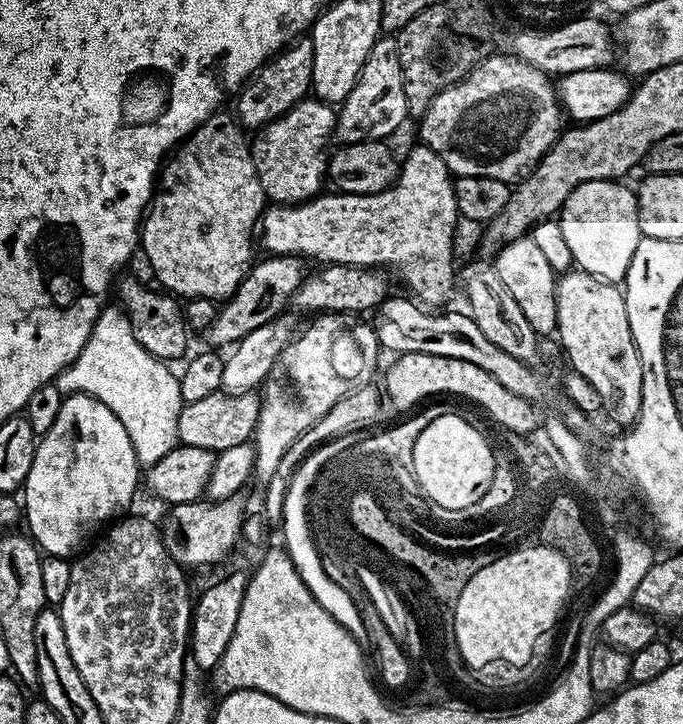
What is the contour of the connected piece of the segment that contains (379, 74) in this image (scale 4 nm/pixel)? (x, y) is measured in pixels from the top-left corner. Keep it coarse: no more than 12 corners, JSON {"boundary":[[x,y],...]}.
{"boundary":[[381,35],[338,108],[347,143],[384,142],[409,119],[402,58]]}

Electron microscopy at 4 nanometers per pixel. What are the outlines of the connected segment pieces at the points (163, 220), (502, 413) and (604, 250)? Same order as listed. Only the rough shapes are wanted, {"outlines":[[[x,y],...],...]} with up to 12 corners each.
{"outlines":[[[239,123],[153,199],[155,283],[223,302],[254,263],[262,168]],[[401,353],[382,383],[404,410],[452,394],[509,433],[533,435],[535,405],[458,358]],[[586,182],[558,219],[579,271],[623,281],[642,239],[633,189]]]}

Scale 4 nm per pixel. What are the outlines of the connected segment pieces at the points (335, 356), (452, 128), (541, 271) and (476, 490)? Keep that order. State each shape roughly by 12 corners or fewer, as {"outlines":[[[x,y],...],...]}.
{"outlines":[[[320,314],[263,382],[255,475],[347,392],[382,349],[359,315]],[[492,54],[439,92],[423,143],[516,182],[552,152],[551,75]],[[531,235],[495,257],[541,338],[558,322],[558,274]],[[455,411],[413,444],[421,493],[475,509],[495,478],[493,445]]]}

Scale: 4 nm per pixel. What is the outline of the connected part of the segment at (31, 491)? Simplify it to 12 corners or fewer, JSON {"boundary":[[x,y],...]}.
{"boundary":[[93,396],[39,437],[22,516],[71,557],[131,509],[142,465]]}

